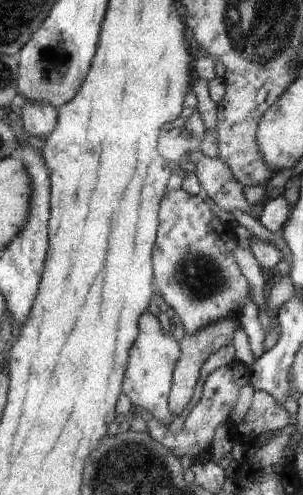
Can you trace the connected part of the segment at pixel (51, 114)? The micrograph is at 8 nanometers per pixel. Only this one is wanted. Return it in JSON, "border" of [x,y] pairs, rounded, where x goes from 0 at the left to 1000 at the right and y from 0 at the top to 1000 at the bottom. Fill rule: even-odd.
{"border":[[[56,204],[83,265],[106,277],[155,279],[188,251],[188,224],[149,206]]]}

